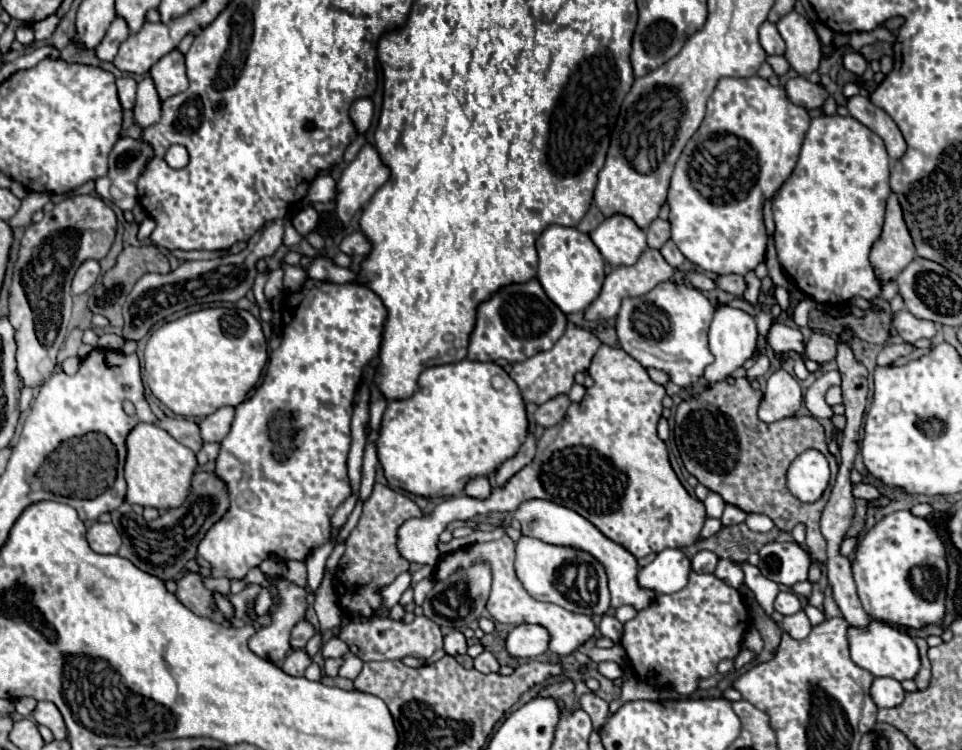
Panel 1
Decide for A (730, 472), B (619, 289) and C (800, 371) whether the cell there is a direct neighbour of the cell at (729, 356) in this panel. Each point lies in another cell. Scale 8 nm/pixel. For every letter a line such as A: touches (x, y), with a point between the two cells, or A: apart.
A: touches (717, 382)
B: apart
C: apart

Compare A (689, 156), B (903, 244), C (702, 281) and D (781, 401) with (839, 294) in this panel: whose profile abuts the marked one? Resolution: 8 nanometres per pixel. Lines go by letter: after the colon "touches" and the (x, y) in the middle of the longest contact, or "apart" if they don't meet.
A: touches (797, 159)
B: touches (875, 241)
C: apart
D: apart

